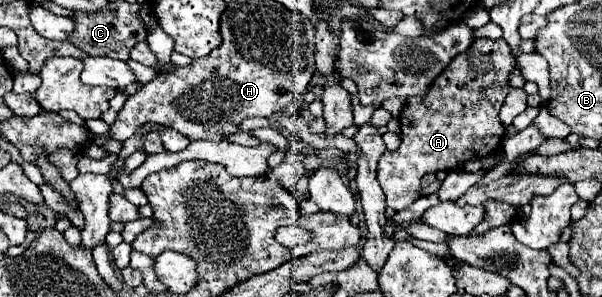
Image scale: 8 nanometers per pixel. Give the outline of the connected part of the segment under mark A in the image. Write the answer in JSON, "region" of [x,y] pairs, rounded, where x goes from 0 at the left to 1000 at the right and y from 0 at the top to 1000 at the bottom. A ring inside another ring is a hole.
{"region":[[[794,128],[741,222],[704,330],[678,337],[678,357],[671,357],[664,384],[668,485],[654,512],[641,505],[628,539],[628,613],[648,700],[668,707],[694,673],[704,586],[761,572],[771,545],[834,498],[837,424],[827,397],[827,370],[847,310],[844,249],[854,229],[854,209],[837,128]]]}

